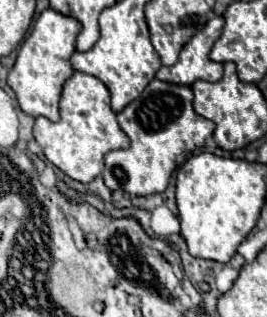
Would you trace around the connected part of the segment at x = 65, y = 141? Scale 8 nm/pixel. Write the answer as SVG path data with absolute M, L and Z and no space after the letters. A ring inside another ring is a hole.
M81 71L73 73L73 77L63 87L59 111L61 111L59 123L53 123L43 116L37 117L33 135L43 149L43 155L65 175L81 183L89 183L91 179L101 175L105 153L129 147L129 137L119 127L115 111L111 109L109 89L97 77Z

